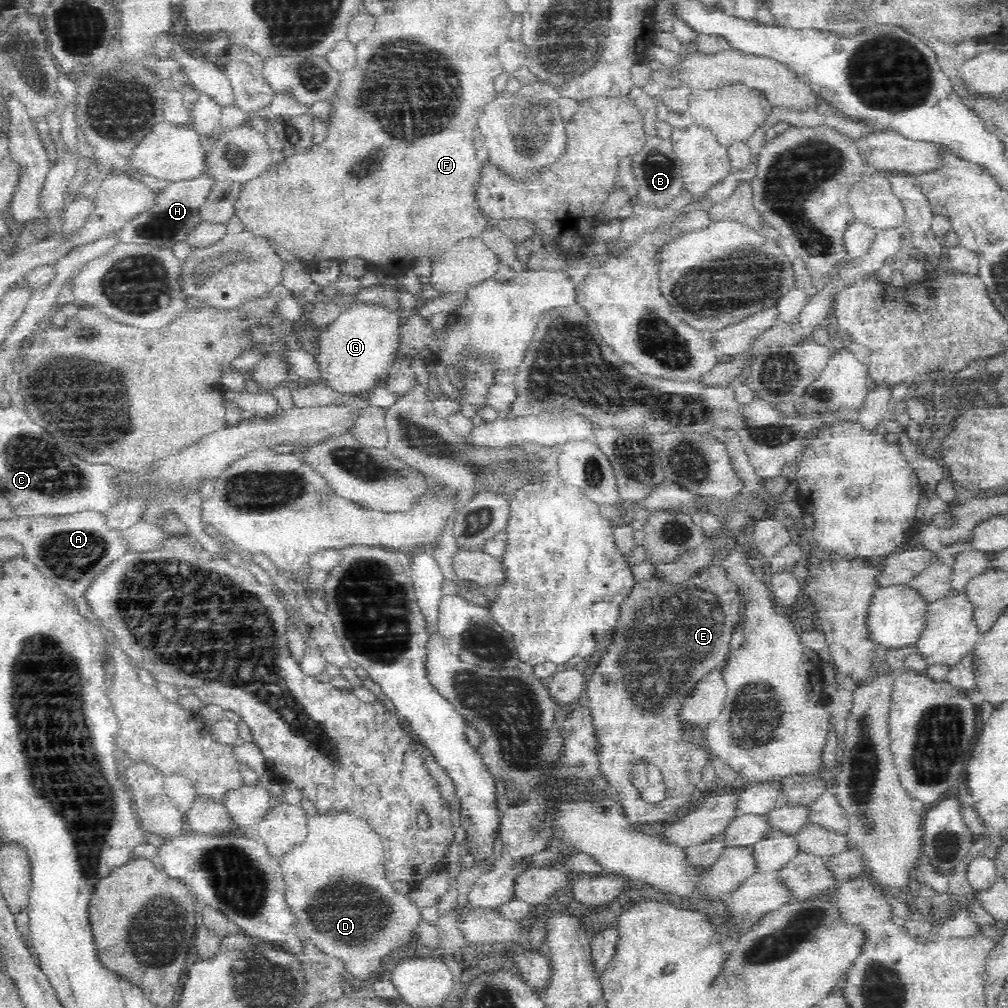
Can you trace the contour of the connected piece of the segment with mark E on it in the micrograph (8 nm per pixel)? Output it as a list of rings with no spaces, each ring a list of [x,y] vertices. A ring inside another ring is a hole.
[[[714,562],[702,568],[690,580],[668,581],[654,572],[650,580],[636,583],[620,605],[620,614],[606,654],[598,660],[590,680],[584,684],[586,701],[596,725],[596,736],[600,736],[602,745],[602,776],[613,790],[613,796],[622,803],[624,813],[632,823],[652,824],[660,820],[667,823],[674,819],[672,814],[686,811],[686,804],[696,798],[695,786],[701,780],[702,771],[710,757],[708,751],[696,743],[684,722],[679,720],[677,710],[686,694],[692,692],[706,672],[712,668],[723,668],[730,652],[731,635],[742,622],[742,602],[738,597],[738,588],[727,575],[725,568]],[[640,759],[655,764],[662,771],[667,794],[656,806],[642,802],[631,785],[629,768]]]

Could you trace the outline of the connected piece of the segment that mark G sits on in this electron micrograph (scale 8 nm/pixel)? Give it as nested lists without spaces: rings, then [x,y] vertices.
[[[368,303],[353,304],[350,308],[340,313],[328,328],[320,333],[318,355],[315,356],[319,378],[334,392],[353,395],[357,399],[370,393],[383,383],[388,375],[393,356],[399,348],[400,324],[397,311],[386,310],[381,306],[372,306]]]

